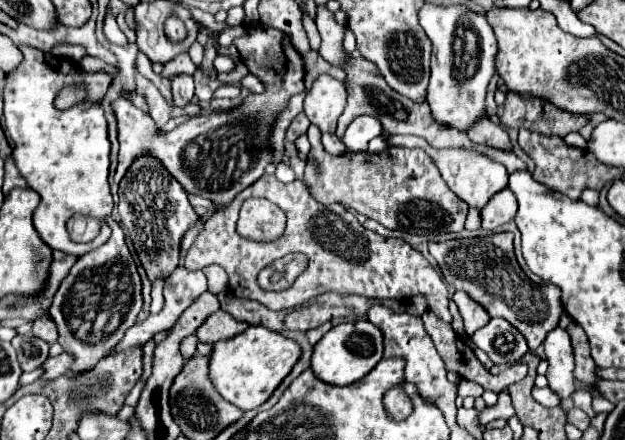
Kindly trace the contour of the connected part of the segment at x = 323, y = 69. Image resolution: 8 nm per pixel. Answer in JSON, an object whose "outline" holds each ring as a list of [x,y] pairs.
{"outline":[[[310,49],[302,58],[306,70],[304,84],[307,92],[309,92],[313,81],[315,81],[321,73],[329,74],[343,83],[343,85],[347,85],[345,72],[340,67],[335,67],[325,61],[318,52]]]}

